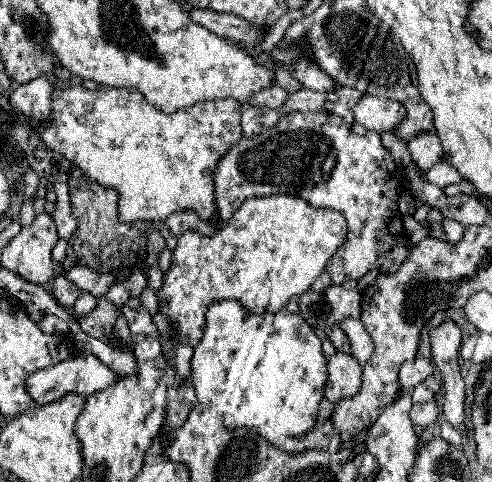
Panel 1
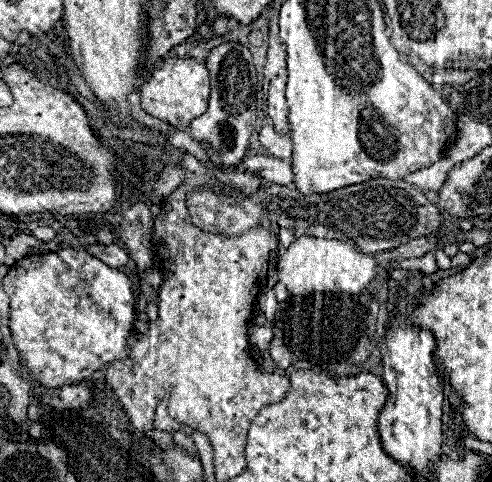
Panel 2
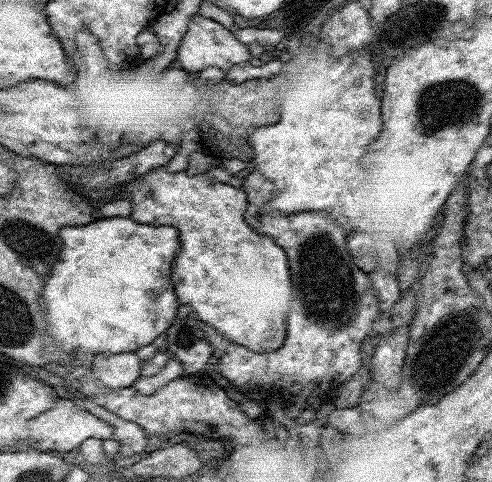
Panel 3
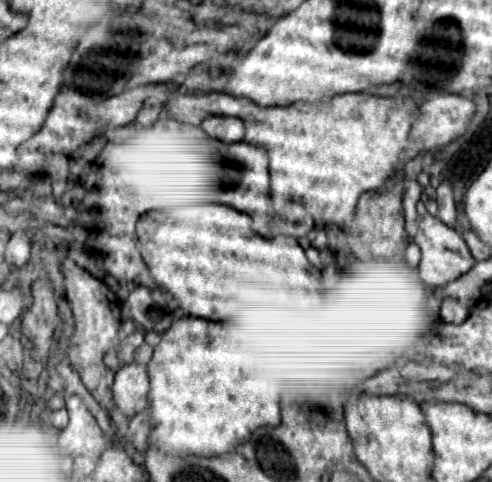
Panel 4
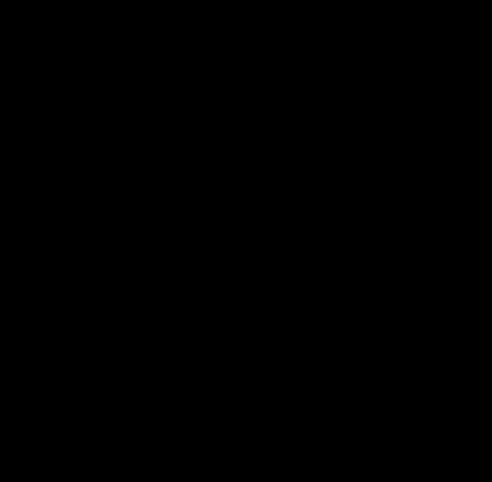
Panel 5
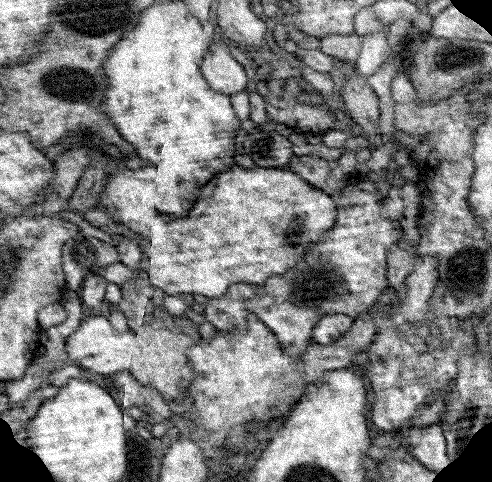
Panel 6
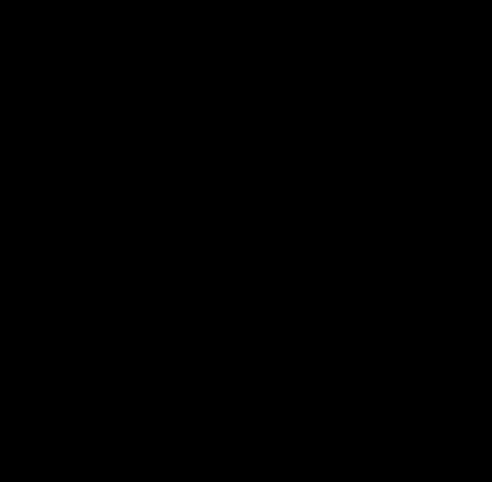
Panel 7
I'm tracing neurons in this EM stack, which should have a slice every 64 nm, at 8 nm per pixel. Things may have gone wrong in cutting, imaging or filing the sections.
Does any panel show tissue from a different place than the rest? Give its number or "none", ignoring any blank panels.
2

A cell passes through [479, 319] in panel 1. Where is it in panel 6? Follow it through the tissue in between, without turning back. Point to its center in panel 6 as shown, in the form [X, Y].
[375, 48]

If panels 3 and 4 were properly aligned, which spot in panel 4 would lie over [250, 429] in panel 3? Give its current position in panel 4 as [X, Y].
[58, 259]

